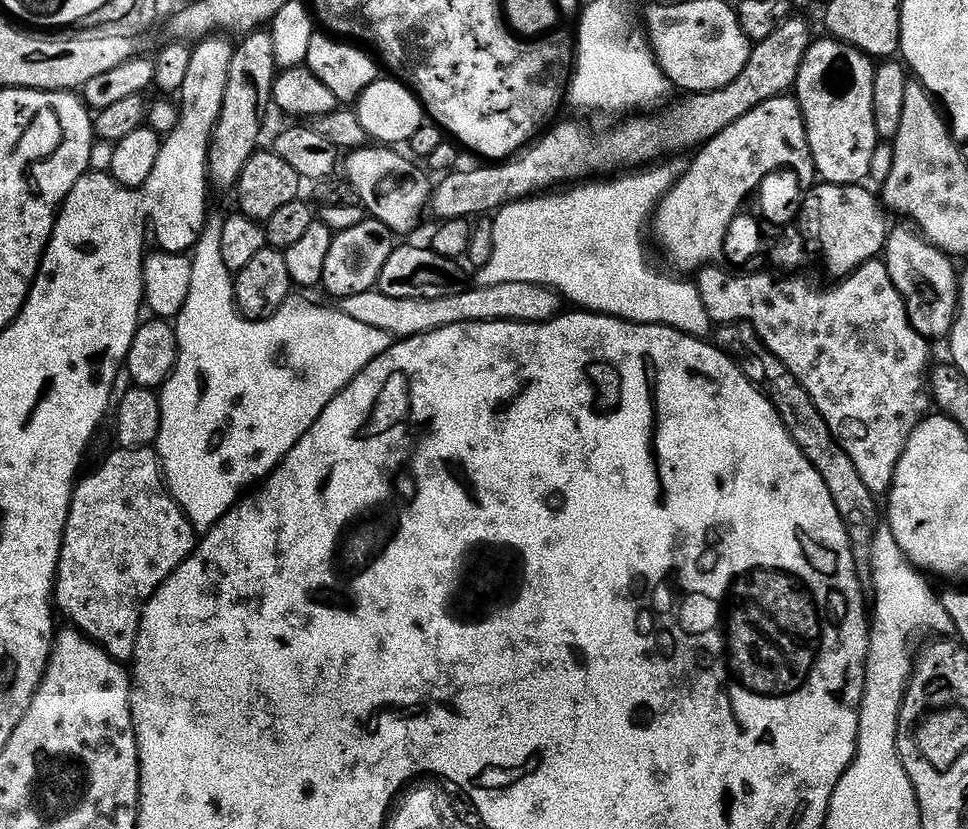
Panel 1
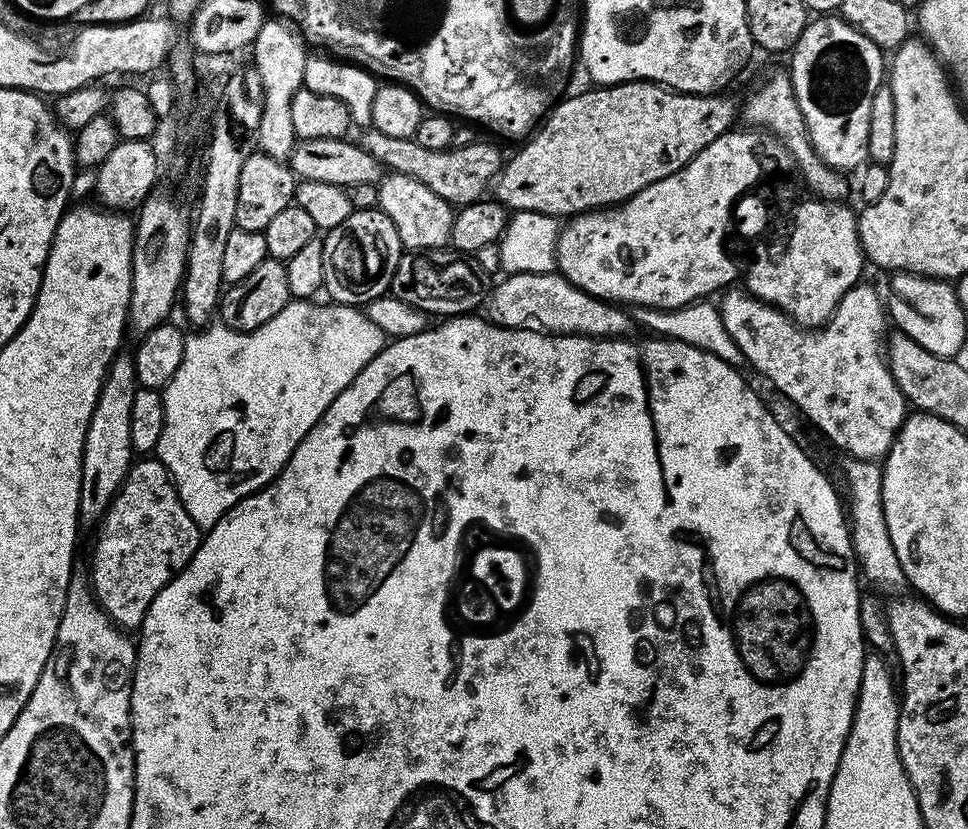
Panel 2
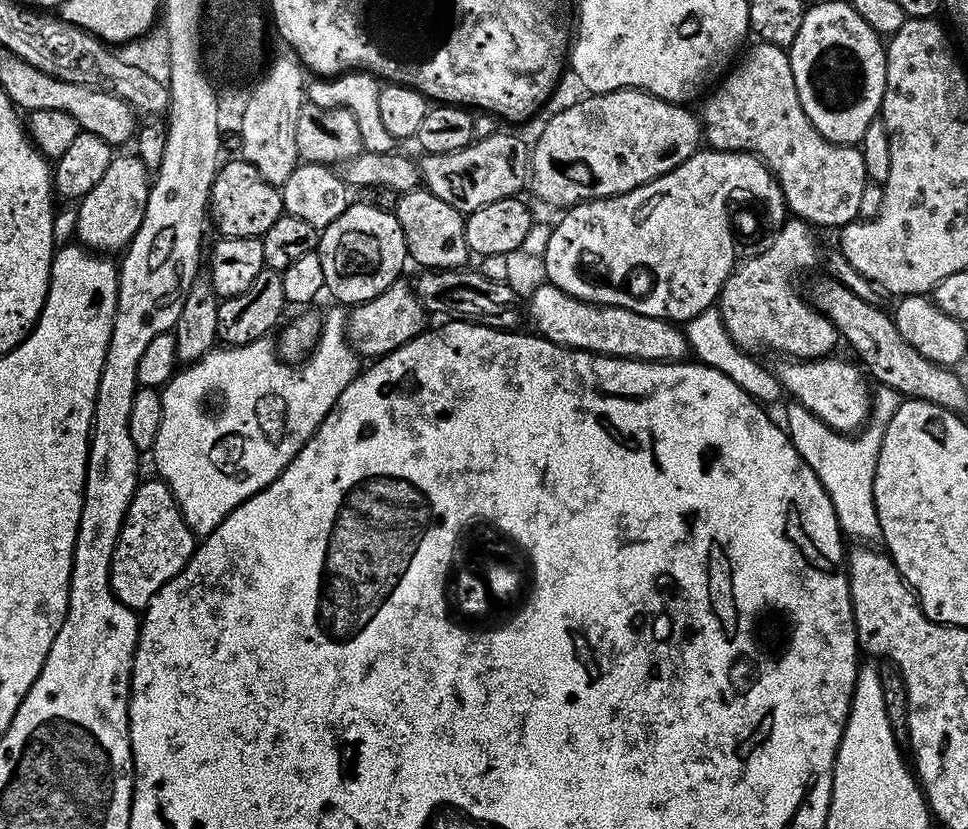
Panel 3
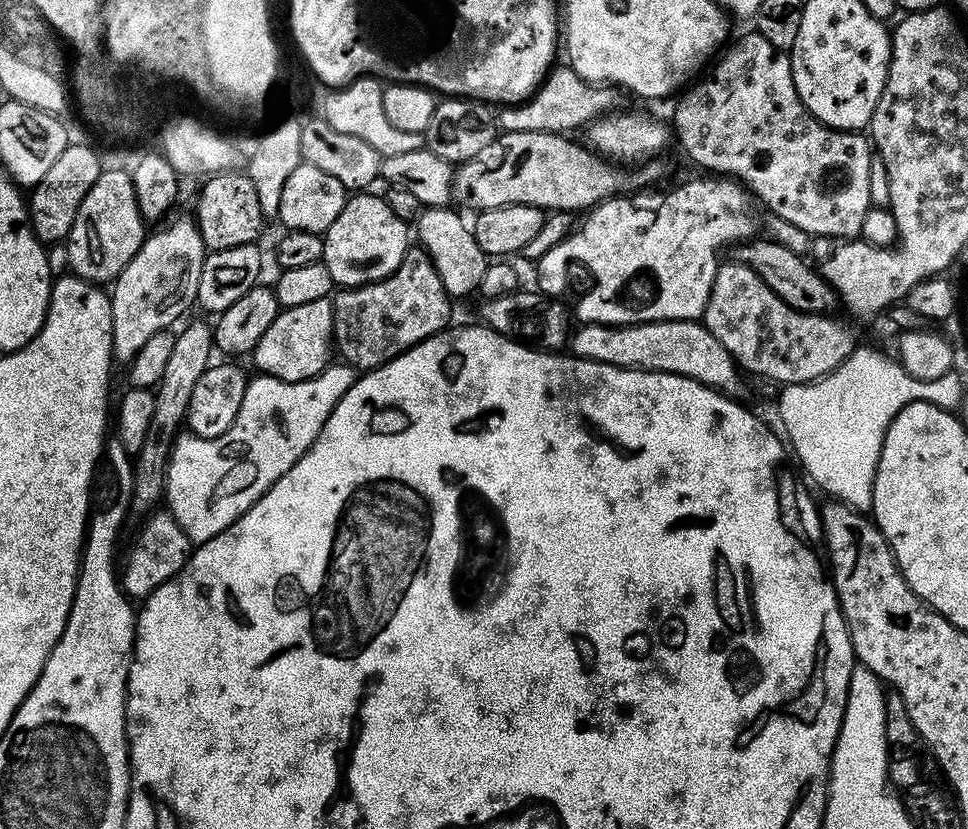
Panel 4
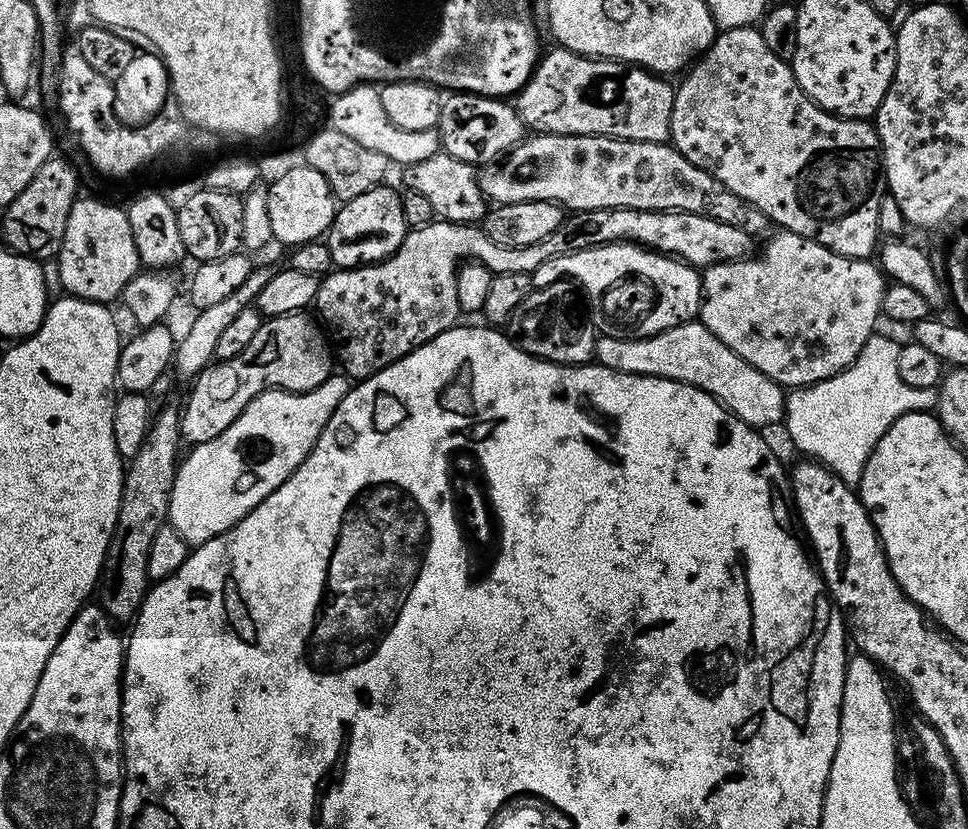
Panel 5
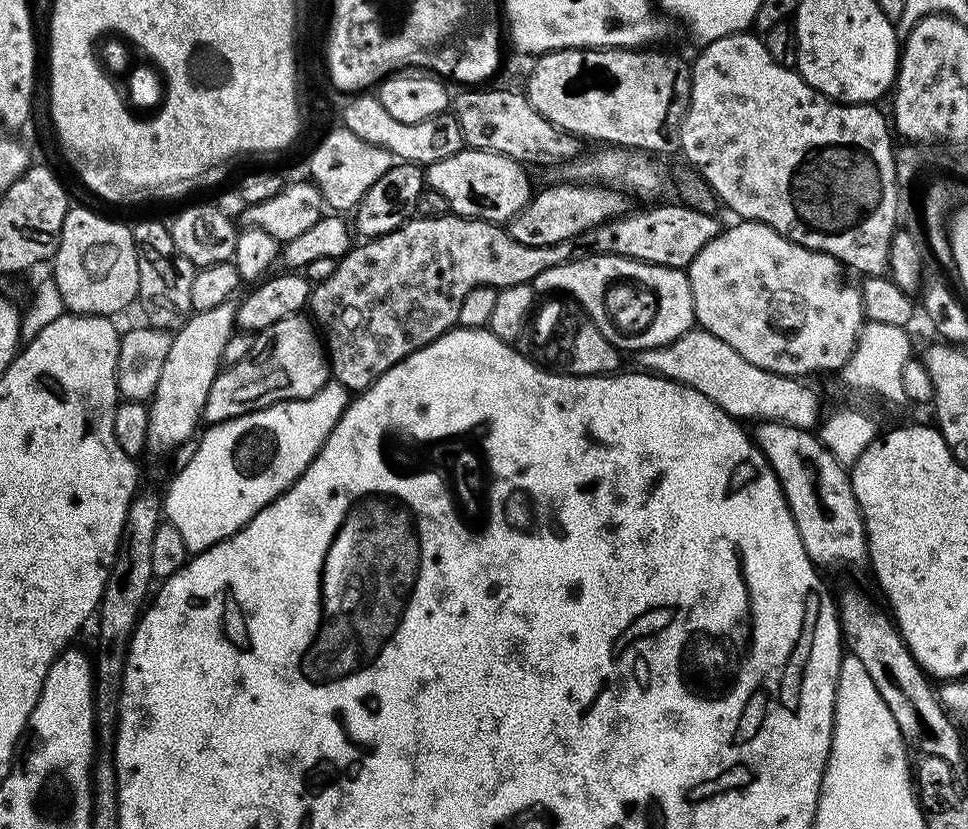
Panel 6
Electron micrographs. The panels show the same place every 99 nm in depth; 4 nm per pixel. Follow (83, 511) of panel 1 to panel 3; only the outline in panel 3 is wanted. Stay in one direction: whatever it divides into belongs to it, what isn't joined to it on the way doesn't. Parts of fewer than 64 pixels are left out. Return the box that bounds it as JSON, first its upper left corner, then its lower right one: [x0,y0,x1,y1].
[110,478,197,610]

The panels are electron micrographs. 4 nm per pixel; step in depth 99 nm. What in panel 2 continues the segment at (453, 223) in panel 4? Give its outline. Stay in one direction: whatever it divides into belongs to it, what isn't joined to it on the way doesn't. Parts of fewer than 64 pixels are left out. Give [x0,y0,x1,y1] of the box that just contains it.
[376,172,454,249]

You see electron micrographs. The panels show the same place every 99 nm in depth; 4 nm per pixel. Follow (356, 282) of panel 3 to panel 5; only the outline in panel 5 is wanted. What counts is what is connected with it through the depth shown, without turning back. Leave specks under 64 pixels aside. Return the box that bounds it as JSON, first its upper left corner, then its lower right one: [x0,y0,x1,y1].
[326,182,410,268]

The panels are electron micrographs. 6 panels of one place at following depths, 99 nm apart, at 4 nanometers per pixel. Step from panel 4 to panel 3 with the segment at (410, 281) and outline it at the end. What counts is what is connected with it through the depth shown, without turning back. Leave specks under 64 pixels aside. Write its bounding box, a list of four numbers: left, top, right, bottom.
[346,279,426,358]

